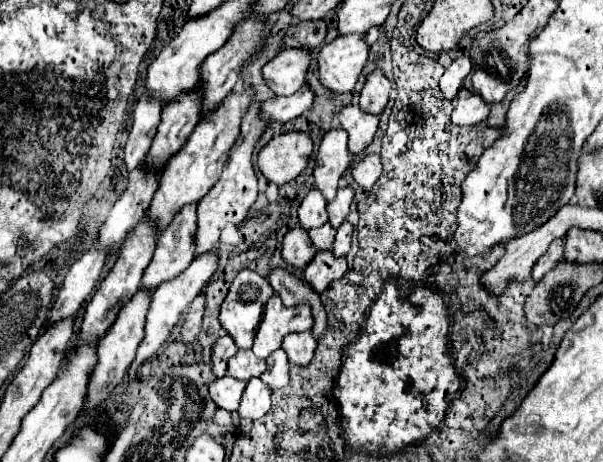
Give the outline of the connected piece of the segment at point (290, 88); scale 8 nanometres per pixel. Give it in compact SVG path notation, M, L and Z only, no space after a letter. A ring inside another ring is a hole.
M286 48L264 66L262 74L266 78L266 84L276 92L276 96L292 96L306 84L308 66L310 66L308 50Z

